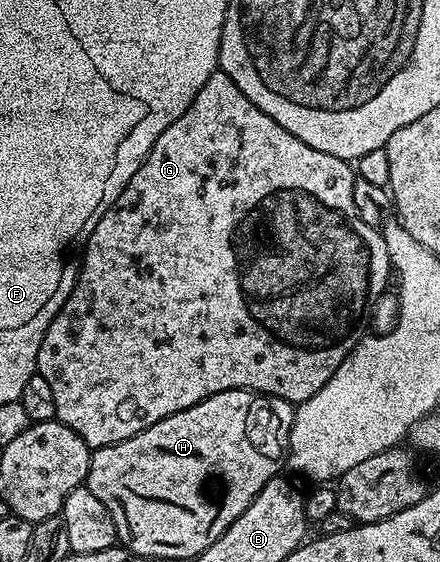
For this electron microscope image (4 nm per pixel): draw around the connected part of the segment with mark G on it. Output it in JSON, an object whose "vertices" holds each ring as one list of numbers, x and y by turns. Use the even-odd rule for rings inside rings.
{"vertices":[[218,69,215,70,209,77,209,81,205,81,205,85,201,85,201,89,197,93,197,97,193,97,189,109,185,109,185,113,181,113,181,117,177,117,177,121,173,121,173,125,169,125,169,129,165,129,165,133,161,133,157,137,153,149,143,158,143,164,138,167,137,173,133,173,133,177,127,181,125,189,119,192,115,204,96,218,96,228,93,229,93,233,87,238,86,244,82,248,79,274,75,276,75,287,69,293,65,305,59,310,55,320,49,325,49,329,41,341,41,349,37,353,38,374,43,375,45,381,49,381,49,386,53,389,53,401,57,401,55,418,60,423,69,425,69,429,76,431,85,440,87,446,94,449,125,441,129,437,141,433,149,425,169,417,173,413,189,409,203,399,222,391,259,391,262,395,281,397,292,405,304,403,309,397,313,397,313,393,317,393,317,389,321,389,321,385,325,385,325,381,329,381,329,377,333,377,333,373,341,365,341,361,345,361,347,354,357,346,360,339,368,334,367,322,370,321,371,314,374,313,375,306,378,305,379,298,382,297,383,290,387,287,387,278,392,278,393,275,382,230,365,225,365,221,361,221,361,217,357,213,357,205,353,205,353,185,356,178,356,172,348,160,333,157,333,153,321,153,321,149,313,149,313,145,305,145,305,141,293,137,293,133,289,133,289,129,285,129,281,125,277,125,277,121,273,121,273,117,269,117,269,113,257,109,257,105,253,105,253,101,249,101,249,97,245,97,245,93,241,93,241,89,237,89,237,85,233,85,233,81,226,73]]}

